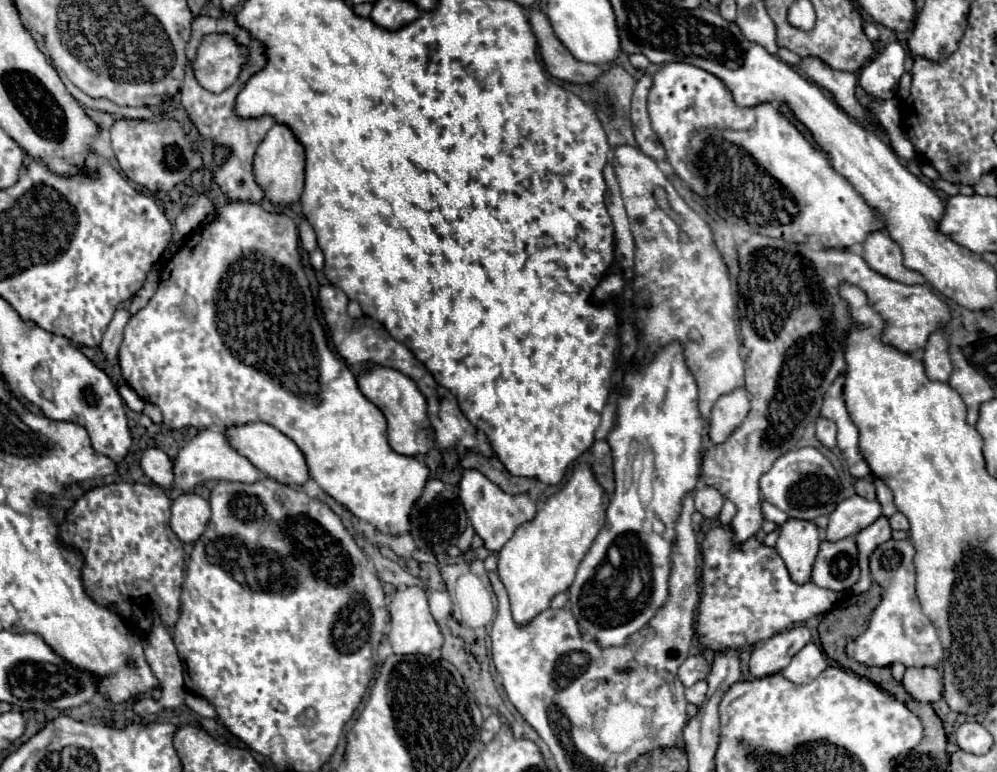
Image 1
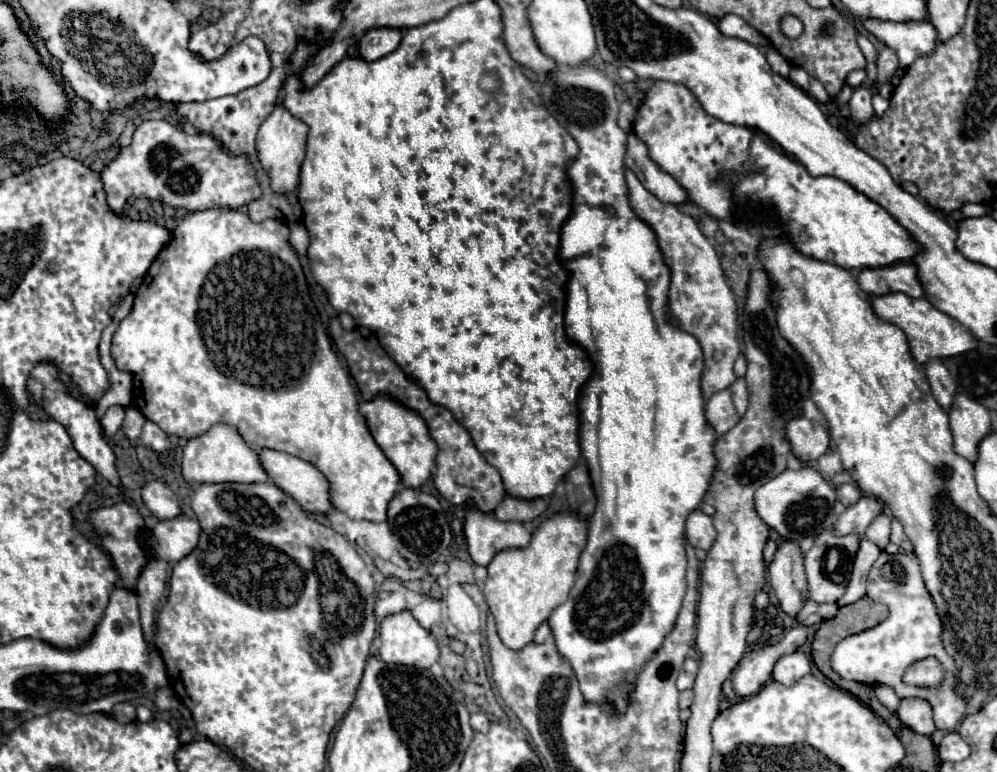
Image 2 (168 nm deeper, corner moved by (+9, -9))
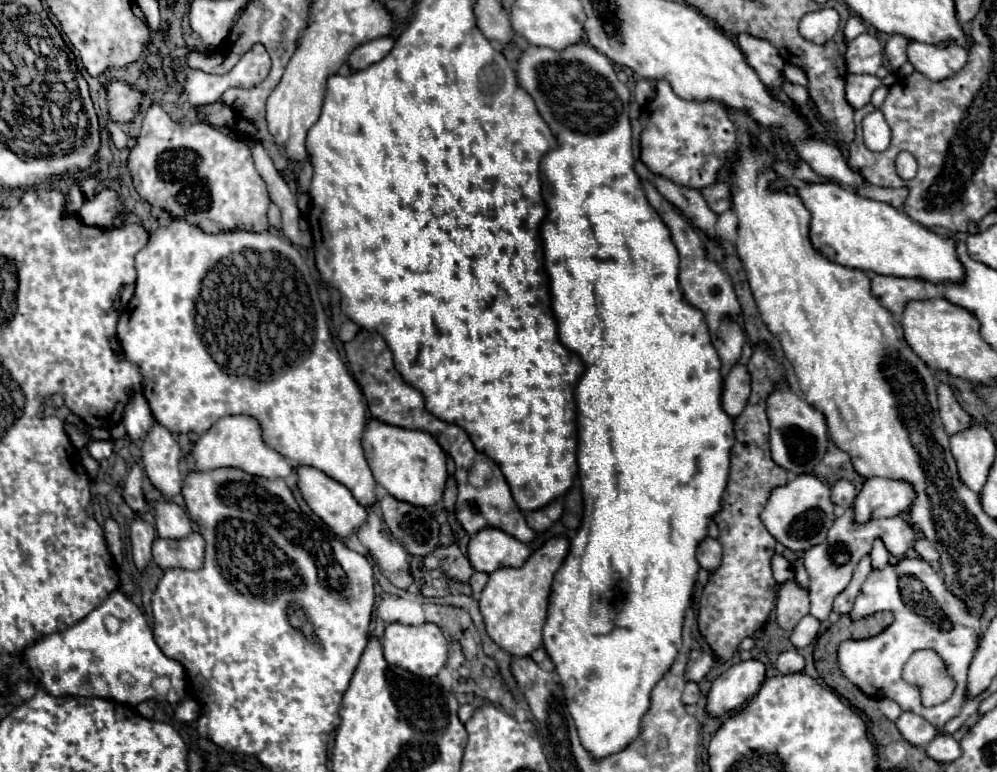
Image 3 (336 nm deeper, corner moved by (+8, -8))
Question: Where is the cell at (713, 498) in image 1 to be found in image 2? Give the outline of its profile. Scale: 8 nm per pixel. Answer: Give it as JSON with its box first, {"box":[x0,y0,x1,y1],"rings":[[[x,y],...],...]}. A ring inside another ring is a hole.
{"box":[687,511,715,551],"rings":[[[693,511],[689,517],[687,517],[687,541],[691,547],[699,547],[699,549],[705,549],[709,551],[711,545],[715,543],[715,529],[713,529],[713,521],[709,515],[705,515],[703,511]]]}

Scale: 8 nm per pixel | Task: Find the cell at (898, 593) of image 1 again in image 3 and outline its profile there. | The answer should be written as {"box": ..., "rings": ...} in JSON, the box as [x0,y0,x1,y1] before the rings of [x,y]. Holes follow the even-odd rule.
{"box":[838,556,980,730],"rings":[[[906,556],[898,560],[898,564],[888,562],[880,570],[872,570],[854,602],[850,618],[858,620],[882,610],[890,610],[894,614],[894,622],[878,636],[866,640],[844,640],[838,648],[838,666],[842,674],[870,698],[892,698],[900,704],[902,710],[920,714],[940,730],[946,722],[960,714],[962,706],[968,700],[968,666],[978,644],[980,618],[976,614],[968,614],[968,610],[964,610],[964,602],[948,594],[944,580],[926,560],[914,556]],[[924,648],[936,650],[944,658],[950,676],[956,680],[952,698],[932,708],[922,706],[920,692],[914,686],[906,684],[900,676],[906,660],[916,650]]]}

